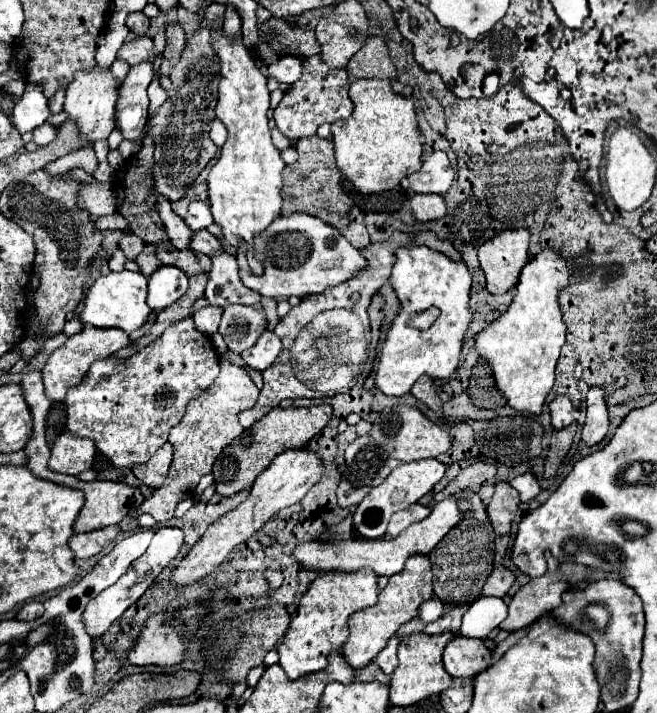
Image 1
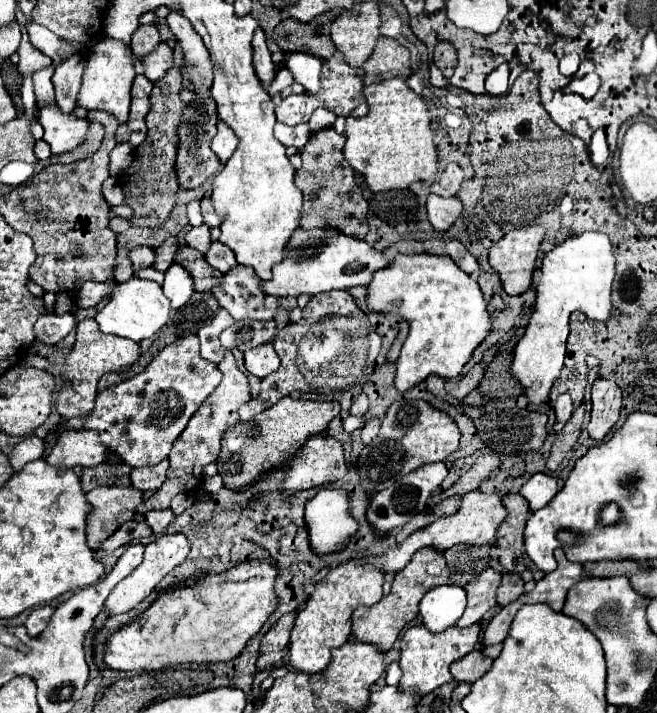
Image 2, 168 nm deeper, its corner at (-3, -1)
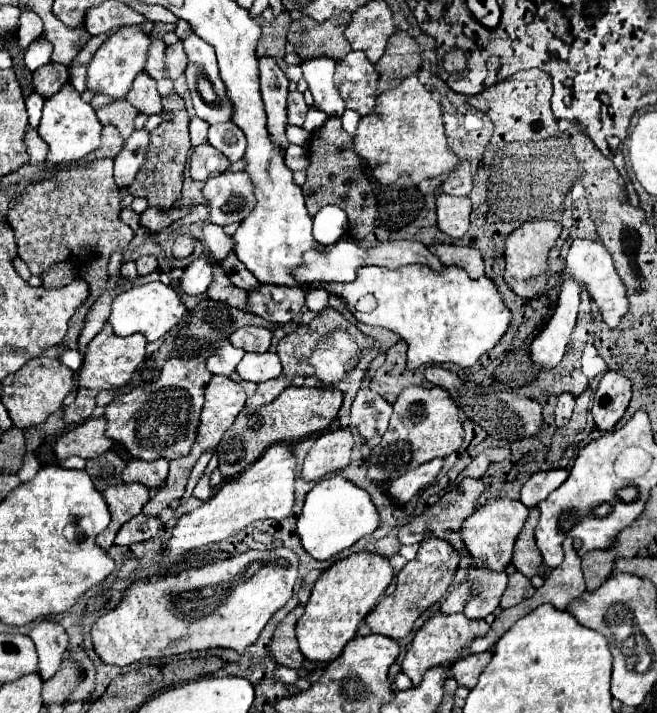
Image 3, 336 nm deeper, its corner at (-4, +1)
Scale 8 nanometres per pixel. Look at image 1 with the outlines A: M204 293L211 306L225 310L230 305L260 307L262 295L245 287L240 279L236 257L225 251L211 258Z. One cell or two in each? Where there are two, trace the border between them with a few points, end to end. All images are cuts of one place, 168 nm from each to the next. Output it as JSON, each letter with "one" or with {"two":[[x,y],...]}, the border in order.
{"A":"one"}

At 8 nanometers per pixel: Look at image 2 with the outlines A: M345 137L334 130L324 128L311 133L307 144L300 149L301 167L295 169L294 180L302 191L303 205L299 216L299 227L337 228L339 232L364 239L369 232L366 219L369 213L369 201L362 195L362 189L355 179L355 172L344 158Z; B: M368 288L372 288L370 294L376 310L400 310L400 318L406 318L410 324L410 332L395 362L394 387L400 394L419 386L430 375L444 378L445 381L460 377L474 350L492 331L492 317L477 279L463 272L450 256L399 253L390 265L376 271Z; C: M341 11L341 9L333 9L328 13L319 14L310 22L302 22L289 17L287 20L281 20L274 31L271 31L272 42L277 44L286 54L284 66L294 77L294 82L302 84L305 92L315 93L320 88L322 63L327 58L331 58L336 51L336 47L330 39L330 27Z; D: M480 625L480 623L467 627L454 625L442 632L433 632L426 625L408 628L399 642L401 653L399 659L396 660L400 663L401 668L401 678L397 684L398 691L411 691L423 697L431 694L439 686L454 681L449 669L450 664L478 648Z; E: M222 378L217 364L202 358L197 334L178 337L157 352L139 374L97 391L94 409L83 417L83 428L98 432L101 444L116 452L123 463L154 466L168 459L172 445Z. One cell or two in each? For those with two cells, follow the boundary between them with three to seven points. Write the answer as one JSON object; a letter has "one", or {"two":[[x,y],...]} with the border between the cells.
{"A":"one","B":"one","C":{"two":[[286,54],[288,52],[300,51],[316,55],[322,61]]},"D":"one","E":"one"}

